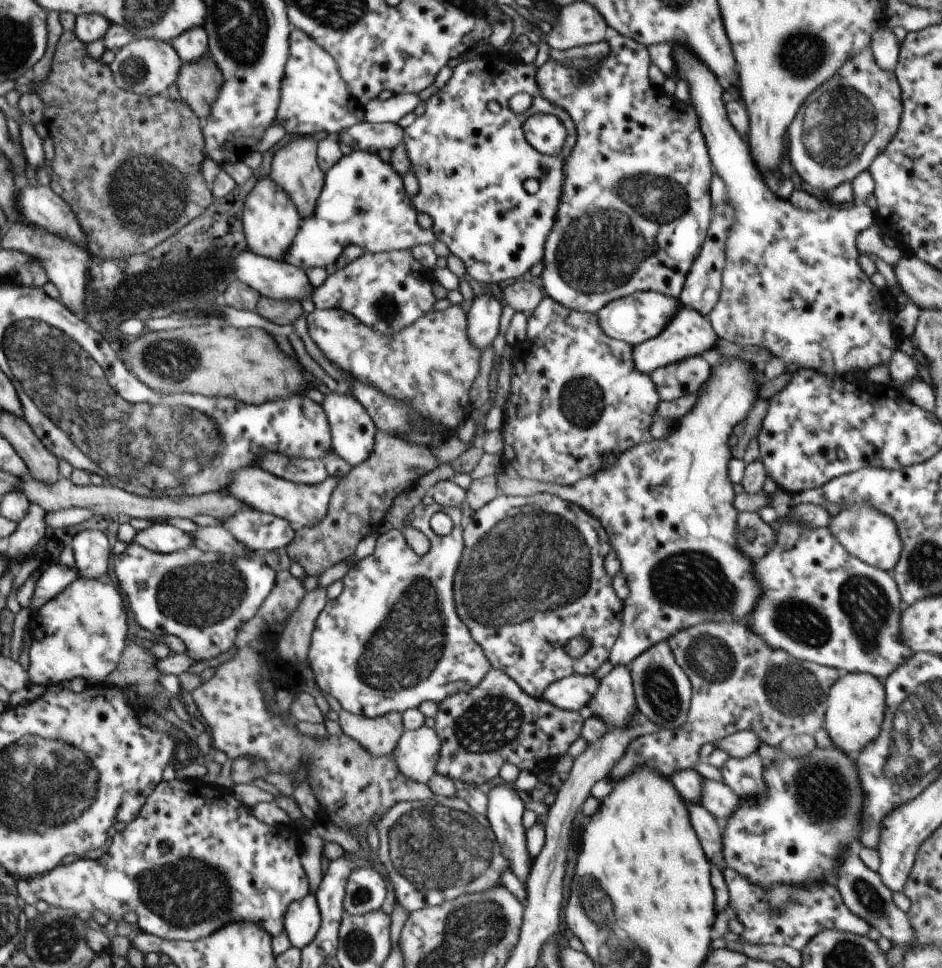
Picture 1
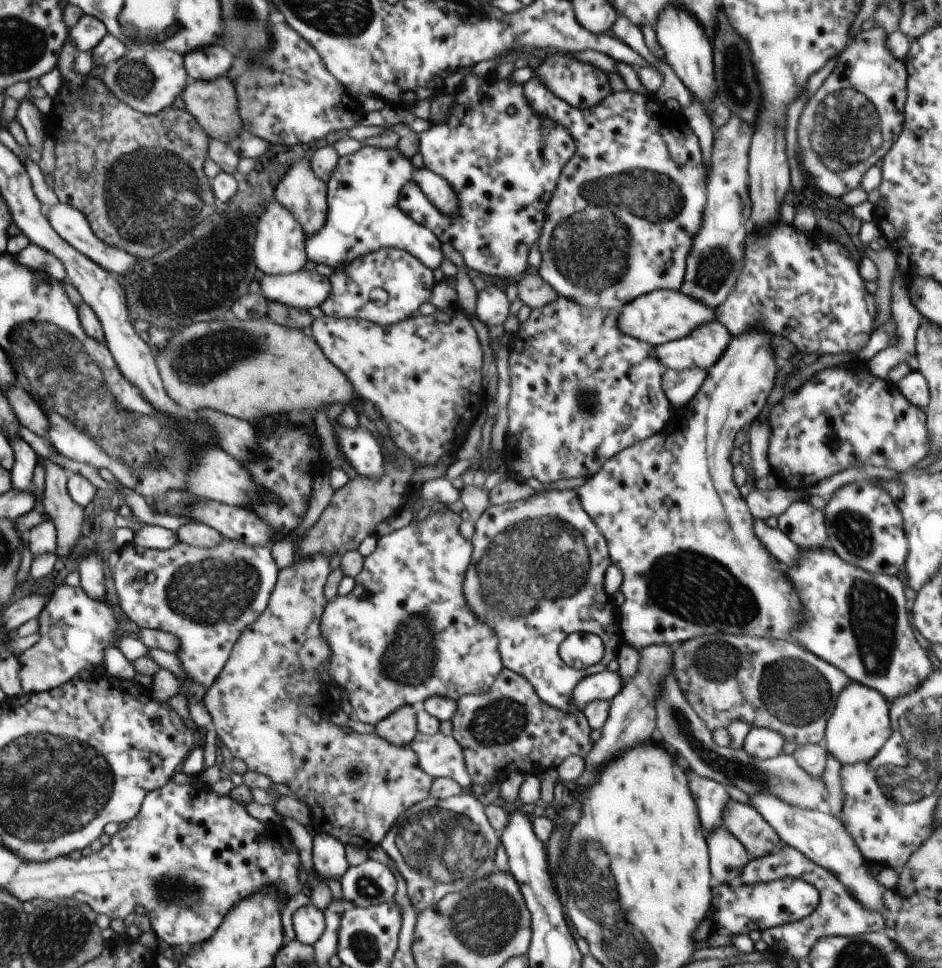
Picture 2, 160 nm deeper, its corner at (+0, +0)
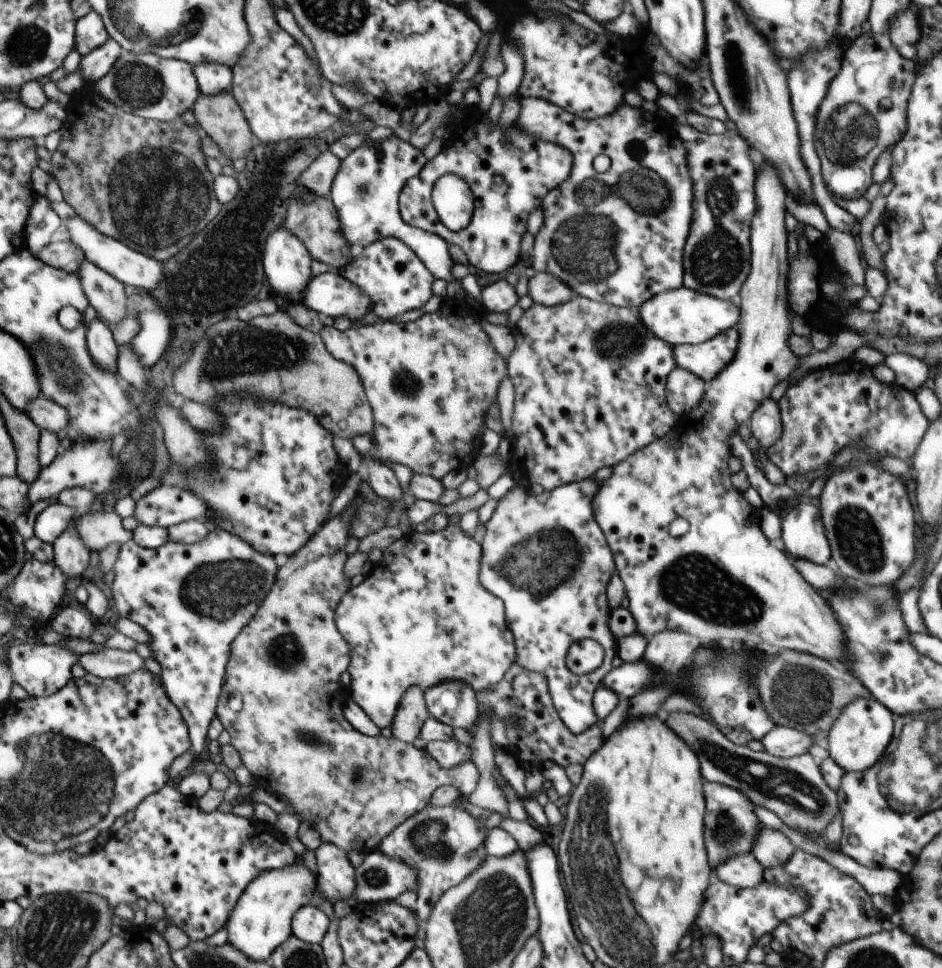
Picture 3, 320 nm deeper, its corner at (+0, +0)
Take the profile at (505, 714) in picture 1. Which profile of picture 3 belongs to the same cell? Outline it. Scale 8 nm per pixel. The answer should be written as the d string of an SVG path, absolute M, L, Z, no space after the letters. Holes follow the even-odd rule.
M516 660L498 684L478 691L476 696L479 718L486 709L491 710L493 745L512 752L527 773L541 773L546 761L561 767L583 765L604 741L601 726L594 725L579 735L572 734L554 706L545 674L525 669Z

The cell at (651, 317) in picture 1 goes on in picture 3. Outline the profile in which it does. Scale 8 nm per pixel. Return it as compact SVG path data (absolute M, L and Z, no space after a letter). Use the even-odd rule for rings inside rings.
M684 286L650 297L638 308L641 321L658 338L675 345L697 345L736 326L741 310L737 299L721 299Z

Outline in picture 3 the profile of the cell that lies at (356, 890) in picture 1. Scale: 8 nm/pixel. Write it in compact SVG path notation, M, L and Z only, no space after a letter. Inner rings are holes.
M378 849L365 854L364 861L355 868L356 900L368 904L394 901L402 892L417 892L417 870L397 861Z

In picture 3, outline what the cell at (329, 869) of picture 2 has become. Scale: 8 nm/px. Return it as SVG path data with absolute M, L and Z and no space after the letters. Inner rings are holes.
M322 843L315 850L317 860L317 890L332 904L354 895L355 868L346 851L336 845Z

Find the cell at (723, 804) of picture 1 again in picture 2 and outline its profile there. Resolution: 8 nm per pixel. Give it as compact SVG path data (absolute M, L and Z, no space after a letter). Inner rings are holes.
M730 800L723 817L723 826L747 848L750 856L767 857L782 847L776 830L754 807Z

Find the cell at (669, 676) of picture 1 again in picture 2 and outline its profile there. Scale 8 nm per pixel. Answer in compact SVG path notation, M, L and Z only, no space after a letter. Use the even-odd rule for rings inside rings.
M673 672L663 682L660 694L656 701L657 708L657 737L661 742L674 752L685 766L702 778L715 780L726 786L736 786L742 792L746 792L750 797L755 794L766 793L775 796L798 809L806 809L816 811L825 808L827 786L823 778L813 777L807 770L804 770L797 763L794 755L782 754L771 759L760 760L752 758L742 748L721 747L712 737L712 731L707 727L707 724L699 717L699 714L689 705L686 700L685 693L680 690L678 681L673 675Z

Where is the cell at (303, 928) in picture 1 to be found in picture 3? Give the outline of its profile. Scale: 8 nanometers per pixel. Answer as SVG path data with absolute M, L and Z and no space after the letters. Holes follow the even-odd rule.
M313 904L303 906L292 917L292 932L308 944L321 944L330 924L329 916Z

